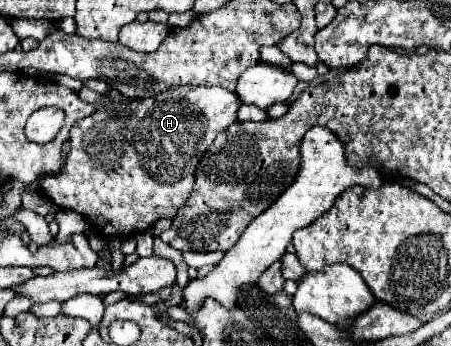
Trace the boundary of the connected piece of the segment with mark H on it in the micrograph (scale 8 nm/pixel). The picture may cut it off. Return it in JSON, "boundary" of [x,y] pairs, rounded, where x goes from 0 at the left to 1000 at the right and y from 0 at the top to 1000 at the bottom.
{"boundary":[[[401,246],[326,286],[277,286],[259,257],[246,257],[206,332],[175,344],[157,367],[157,436],[144,454],[144,477],[126,506],[100,506],[91,517],[91,552],[122,592],[202,627],[215,668],[237,679],[313,673],[348,633],[384,627],[415,581],[432,529],[437,471],[481,384],[525,350],[530,309],[534,298],[525,298],[517,263],[459,246]]]}

